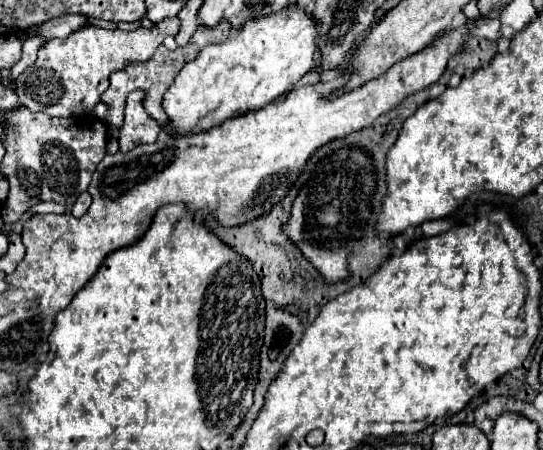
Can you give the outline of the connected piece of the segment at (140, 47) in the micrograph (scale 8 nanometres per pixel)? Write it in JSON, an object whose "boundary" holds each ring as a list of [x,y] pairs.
{"boundary":[[[166,18],[152,30],[138,28],[134,32],[124,32],[118,28],[106,30],[84,26],[64,40],[48,40],[38,50],[36,64],[22,72],[16,80],[16,94],[20,98],[20,104],[32,112],[44,112],[50,116],[78,116],[92,112],[100,100],[100,94],[108,88],[108,78],[112,72],[118,72],[128,64],[150,60],[164,38],[176,36],[178,30],[180,20]]]}

